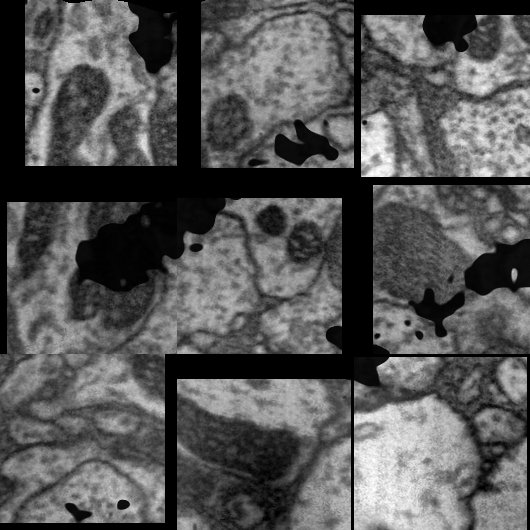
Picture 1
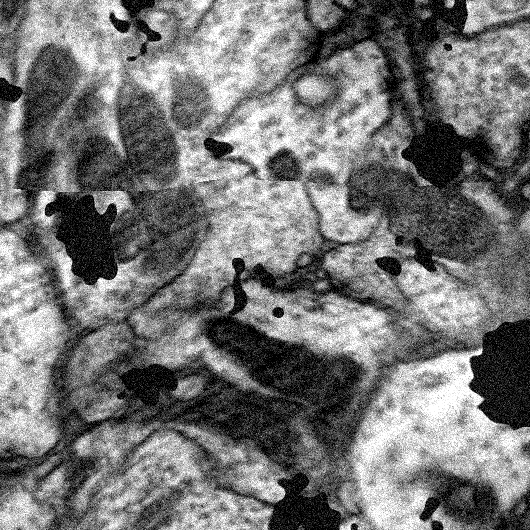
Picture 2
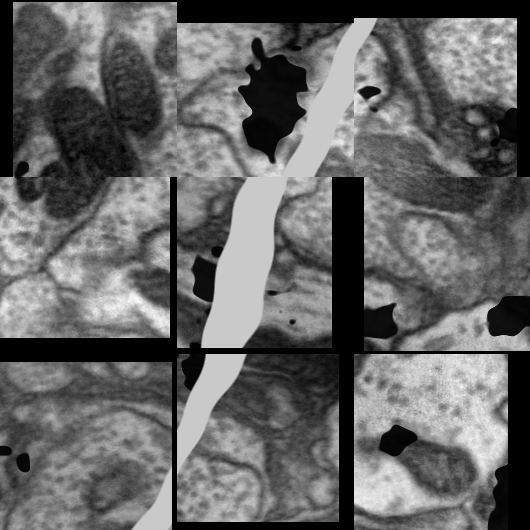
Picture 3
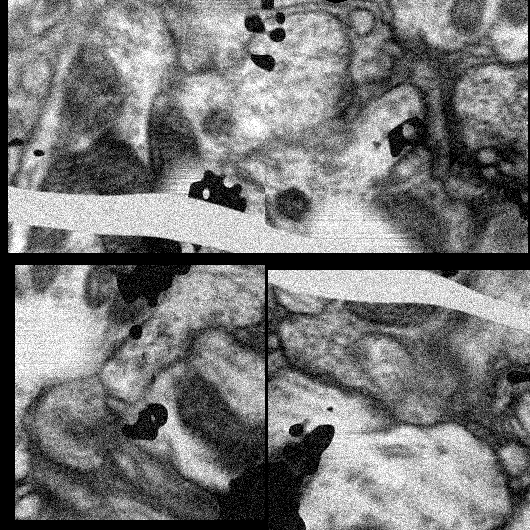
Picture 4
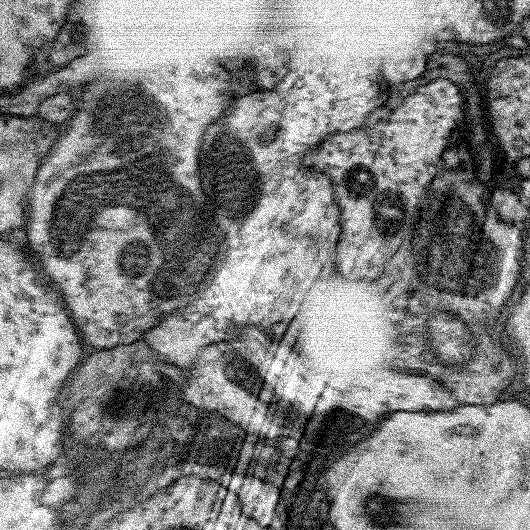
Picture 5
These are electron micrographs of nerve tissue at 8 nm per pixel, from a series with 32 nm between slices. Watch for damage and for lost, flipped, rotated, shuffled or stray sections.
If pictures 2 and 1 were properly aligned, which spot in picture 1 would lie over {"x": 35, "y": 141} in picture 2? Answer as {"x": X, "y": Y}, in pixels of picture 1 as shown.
{"x": 64, "y": 151}

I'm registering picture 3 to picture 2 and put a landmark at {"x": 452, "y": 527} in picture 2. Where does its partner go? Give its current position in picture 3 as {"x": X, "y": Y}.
{"x": 426, "y": 495}

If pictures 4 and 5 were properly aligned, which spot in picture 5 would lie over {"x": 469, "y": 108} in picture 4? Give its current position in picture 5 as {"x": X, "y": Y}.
{"x": 504, "y": 107}

